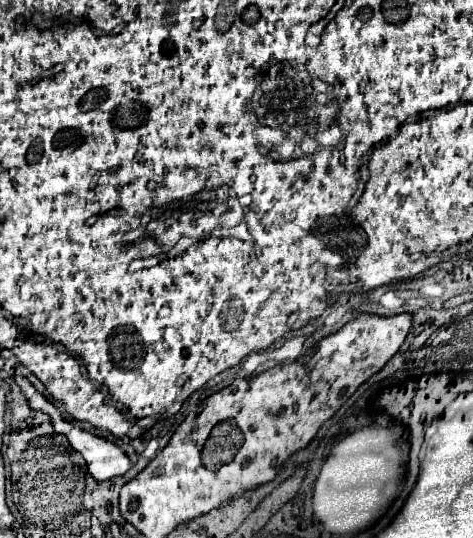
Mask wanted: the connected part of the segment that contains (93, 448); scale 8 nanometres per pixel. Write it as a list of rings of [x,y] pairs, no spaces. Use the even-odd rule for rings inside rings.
[[[85,431],[79,437],[75,435],[73,447],[83,455],[91,477],[97,481],[107,481],[117,475],[123,475],[131,467],[127,455],[115,443],[103,437],[97,437],[93,433]],[[75,441],[77,441],[77,447],[75,447]]]

